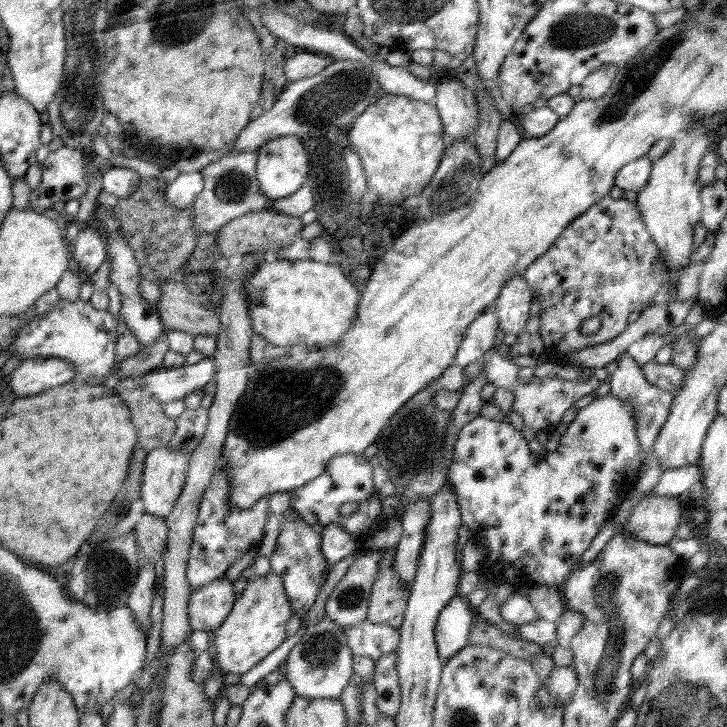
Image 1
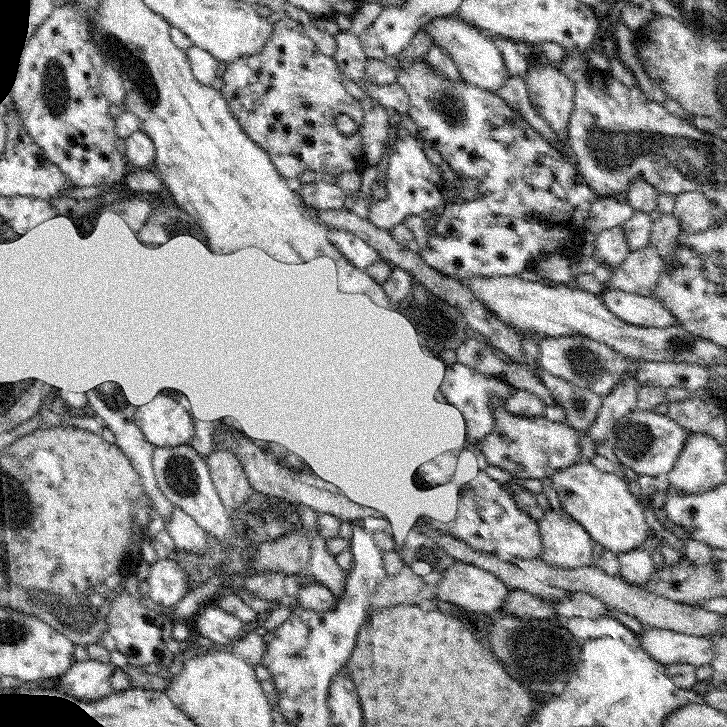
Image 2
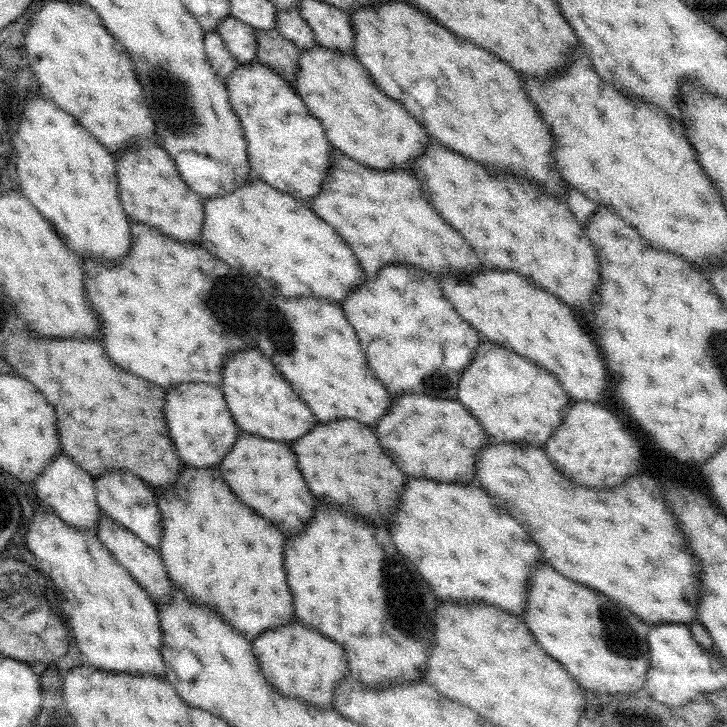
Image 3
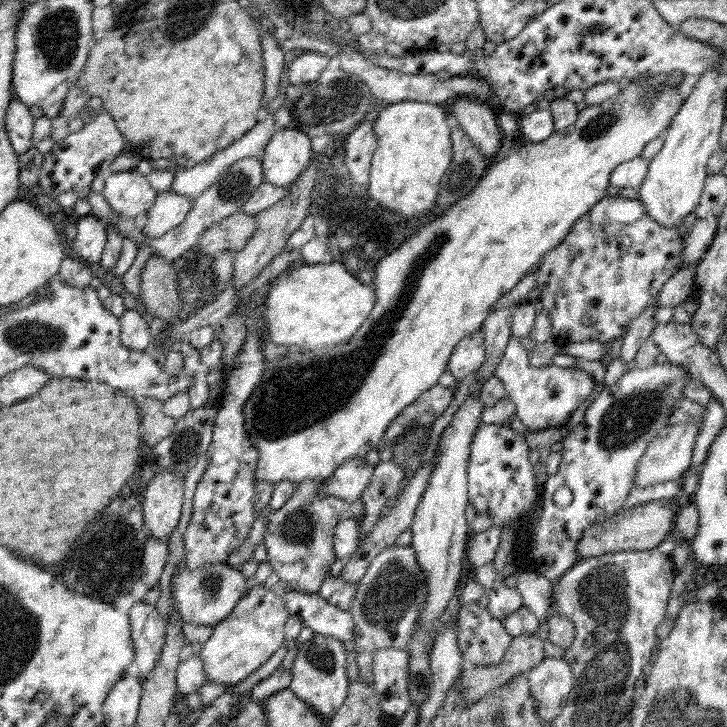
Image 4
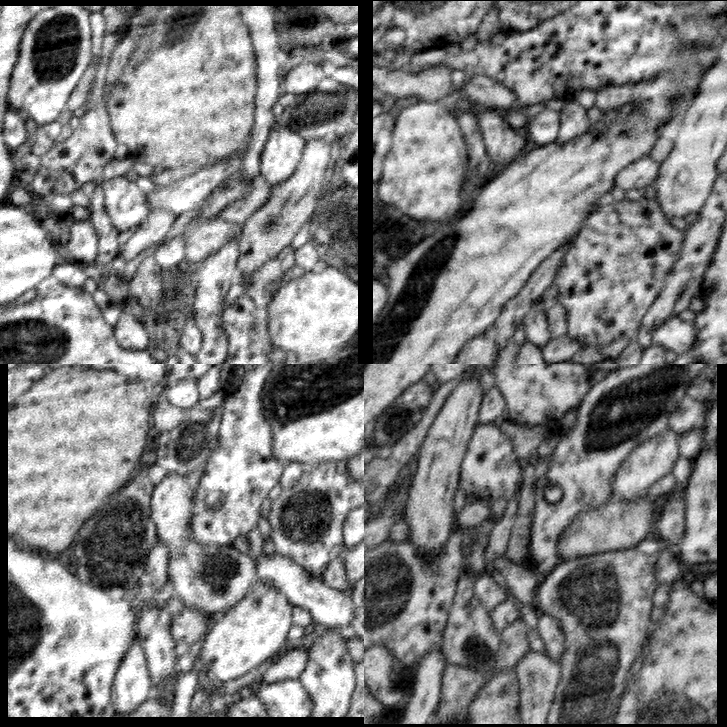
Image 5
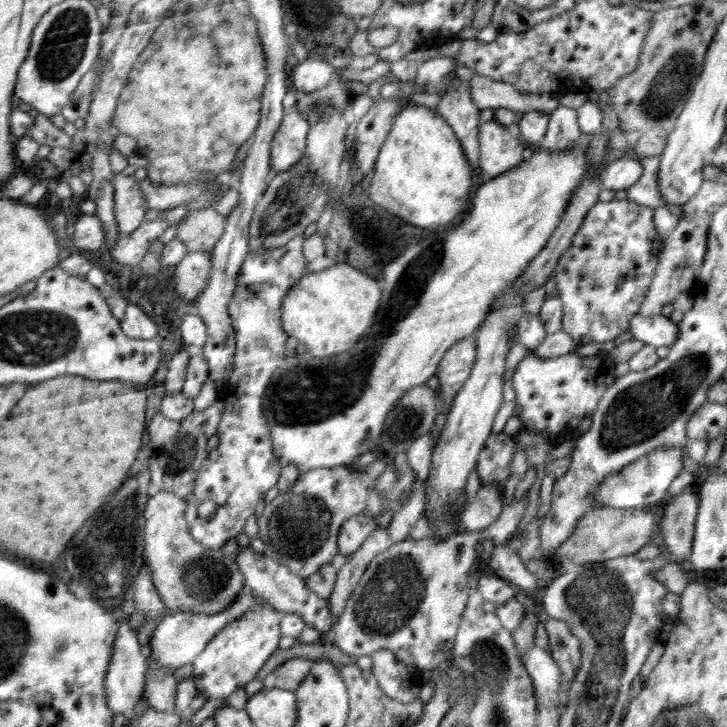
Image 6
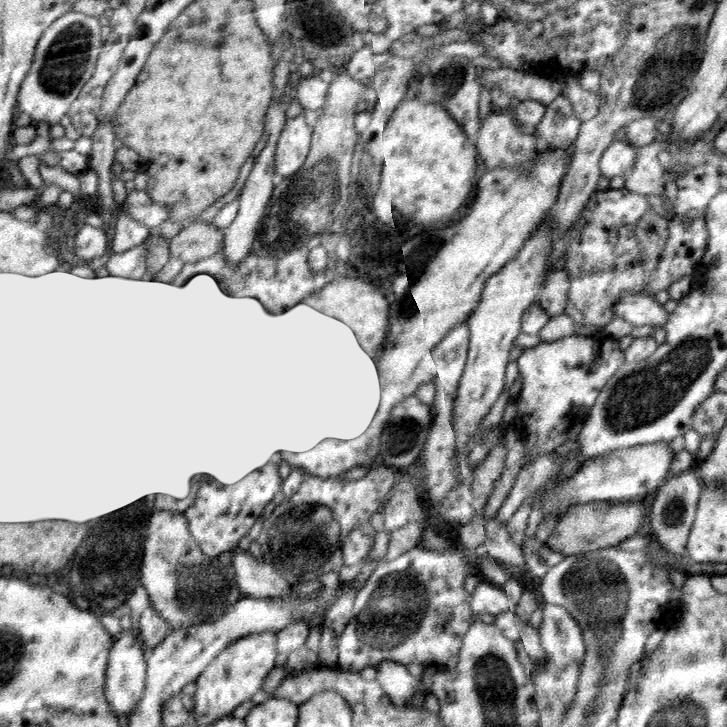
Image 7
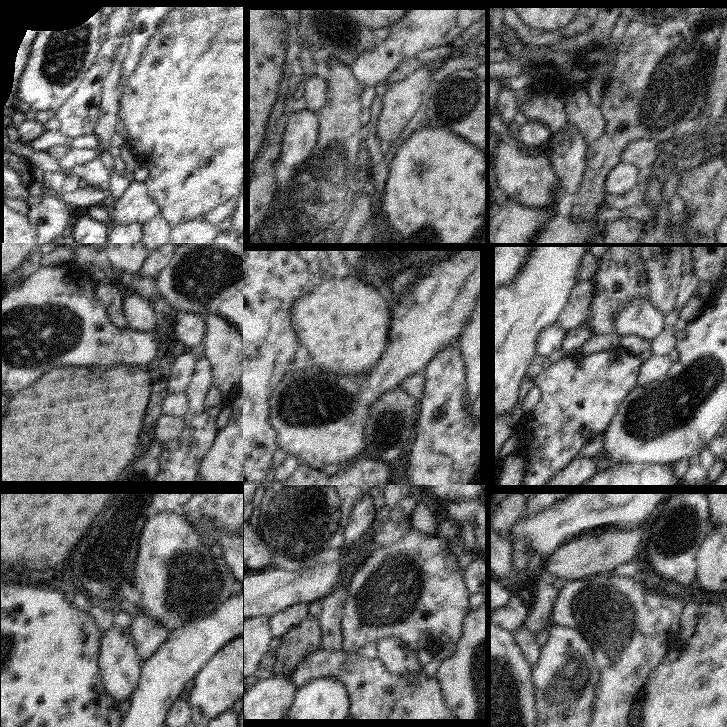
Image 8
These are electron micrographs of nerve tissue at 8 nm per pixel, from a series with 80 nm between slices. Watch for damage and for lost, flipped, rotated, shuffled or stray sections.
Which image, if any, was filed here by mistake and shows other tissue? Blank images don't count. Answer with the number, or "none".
3

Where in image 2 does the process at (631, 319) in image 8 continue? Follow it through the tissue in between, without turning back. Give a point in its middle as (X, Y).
(389, 36)

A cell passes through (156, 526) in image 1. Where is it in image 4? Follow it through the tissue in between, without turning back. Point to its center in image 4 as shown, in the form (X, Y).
(155, 554)

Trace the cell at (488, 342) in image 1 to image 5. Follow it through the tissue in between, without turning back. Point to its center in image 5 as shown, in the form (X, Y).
(475, 359)

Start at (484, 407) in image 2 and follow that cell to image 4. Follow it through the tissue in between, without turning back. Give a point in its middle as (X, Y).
(349, 482)

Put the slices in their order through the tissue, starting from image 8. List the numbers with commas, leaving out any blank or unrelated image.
8, 7, 6, 5, 4, 2, 1

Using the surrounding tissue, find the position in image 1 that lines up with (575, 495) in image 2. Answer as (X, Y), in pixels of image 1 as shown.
(257, 603)

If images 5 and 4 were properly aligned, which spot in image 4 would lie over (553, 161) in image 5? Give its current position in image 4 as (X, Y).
(544, 161)

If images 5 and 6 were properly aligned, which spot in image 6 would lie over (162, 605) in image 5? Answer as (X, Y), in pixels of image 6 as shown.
(155, 616)

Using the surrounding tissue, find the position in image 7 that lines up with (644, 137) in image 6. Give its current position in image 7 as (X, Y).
(641, 124)

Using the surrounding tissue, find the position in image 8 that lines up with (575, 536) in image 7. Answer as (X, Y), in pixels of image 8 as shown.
(583, 558)

